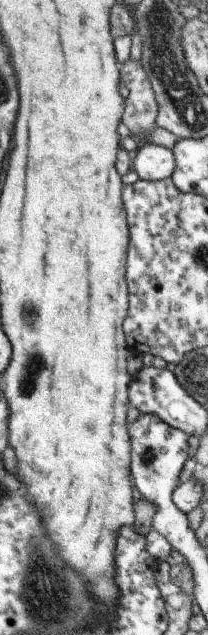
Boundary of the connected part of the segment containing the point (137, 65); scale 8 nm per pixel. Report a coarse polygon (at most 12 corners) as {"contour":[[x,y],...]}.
{"contour":[[142,61],[123,64],[125,125],[149,136],[160,126],[158,97]]}

